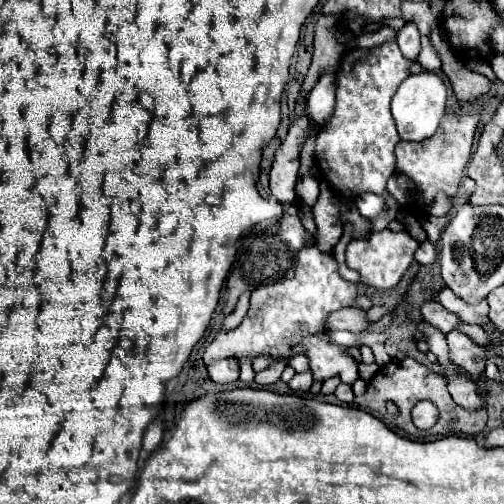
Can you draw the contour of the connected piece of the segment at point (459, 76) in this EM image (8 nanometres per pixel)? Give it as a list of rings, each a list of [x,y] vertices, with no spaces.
[[[435,21],[433,29],[429,33],[429,39],[431,39],[431,45],[439,53],[439,59],[443,63],[443,71],[449,77],[449,81],[453,83],[453,89],[455,89],[455,95],[459,101],[473,101],[489,91],[491,81],[481,73],[473,73],[473,71],[465,69],[461,59],[453,53],[451,45],[443,39],[439,21]]]

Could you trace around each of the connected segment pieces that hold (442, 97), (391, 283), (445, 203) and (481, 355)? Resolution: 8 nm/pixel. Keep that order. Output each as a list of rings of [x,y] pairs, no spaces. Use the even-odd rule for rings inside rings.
[[[421,71],[417,75],[409,75],[397,89],[393,101],[391,101],[391,113],[397,121],[399,137],[403,141],[423,141],[435,133],[439,127],[439,121],[445,113],[445,101],[447,101],[447,87],[443,79],[431,71]]]
[[[405,229],[403,231],[373,231],[369,239],[359,239],[359,241],[351,241],[347,245],[347,267],[359,271],[361,281],[375,287],[375,289],[391,289],[395,287],[403,275],[407,273],[407,269],[411,267],[411,263],[415,261],[415,251],[419,249],[419,241],[413,239]]]
[[[439,193],[437,197],[435,197],[435,201],[433,201],[433,205],[431,205],[431,215],[435,215],[435,217],[443,217],[443,215],[447,215],[449,213],[449,209],[451,209],[451,199],[449,197],[445,197],[443,193]]]
[[[461,331],[447,333],[447,345],[449,345],[449,359],[469,371],[471,375],[481,375],[485,371],[485,359],[487,349],[473,343],[467,335]]]

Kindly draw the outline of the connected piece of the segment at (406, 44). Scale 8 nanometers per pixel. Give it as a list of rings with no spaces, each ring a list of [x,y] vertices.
[[[407,23],[407,25],[397,33],[397,45],[399,45],[403,57],[407,57],[407,59],[411,59],[411,61],[417,59],[417,55],[419,55],[419,51],[421,51],[421,47],[419,47],[419,37],[421,37],[421,35],[419,35],[415,23]]]

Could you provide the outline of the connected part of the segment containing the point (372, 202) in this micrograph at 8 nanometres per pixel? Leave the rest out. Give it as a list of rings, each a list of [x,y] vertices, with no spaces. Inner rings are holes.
[[[361,193],[361,195],[357,197],[357,209],[359,209],[359,213],[361,213],[363,217],[367,217],[367,219],[377,217],[377,215],[383,211],[383,207],[385,207],[385,203],[383,203],[383,199],[381,199],[379,195]]]

